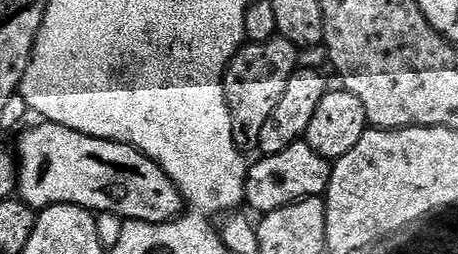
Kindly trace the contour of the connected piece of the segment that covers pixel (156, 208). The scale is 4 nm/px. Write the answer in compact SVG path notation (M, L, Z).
M39 122L19 140L17 148L17 196L33 209L51 208L54 204L72 204L85 208L92 214L108 212L120 220L140 220L150 224L170 224L184 211L183 196L177 190L173 178L161 170L157 162L138 152L133 146L93 138L77 130L69 130L60 124Z

